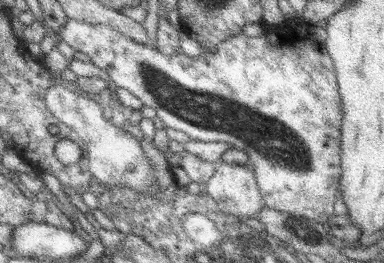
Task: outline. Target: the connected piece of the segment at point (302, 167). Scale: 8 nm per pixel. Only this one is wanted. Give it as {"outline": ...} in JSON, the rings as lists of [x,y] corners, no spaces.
{"outline":[[[67,18],[59,30],[56,30],[62,42],[65,42],[72,50],[88,56],[94,66],[101,68],[108,75],[108,83],[112,82],[116,88],[124,88],[124,90],[138,98],[144,106],[152,108],[156,114],[155,117],[160,120],[165,128],[184,132],[190,140],[226,143],[229,148],[240,150],[242,154],[246,154],[247,164],[252,166],[251,172],[254,173],[255,184],[263,207],[276,210],[295,219],[312,220],[316,224],[325,226],[333,216],[333,204],[336,200],[339,174],[338,154],[341,113],[339,111],[339,94],[337,93],[333,62],[324,50],[324,29],[320,25],[310,25],[299,19],[299,22],[292,22],[292,32],[290,32],[290,28],[286,32],[286,28],[284,28],[284,34],[286,34],[284,38],[282,38],[280,32],[282,30],[274,25],[270,26],[270,30],[266,30],[266,36],[250,38],[250,36],[238,33],[236,36],[231,36],[217,44],[217,48],[213,51],[203,50],[198,57],[187,57],[181,51],[170,56],[164,56],[154,46],[138,44],[106,25],[78,22]]]}

